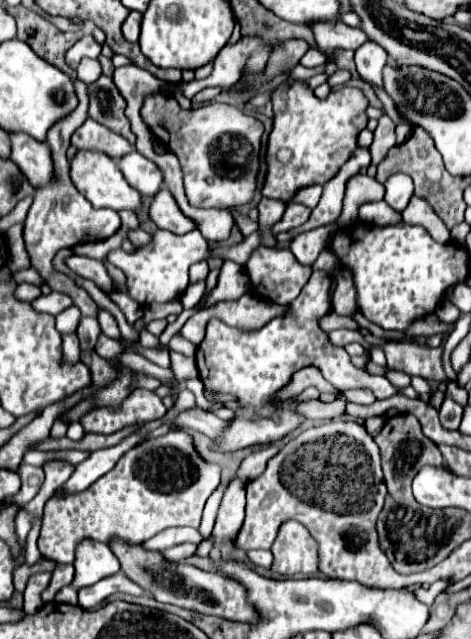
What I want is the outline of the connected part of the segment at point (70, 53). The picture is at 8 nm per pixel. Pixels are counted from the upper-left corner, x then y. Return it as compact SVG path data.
M83 36L81 40L77 40L65 54L65 62L71 66L71 68L77 68L79 62L83 58L97 58L101 54L101 46L95 42L93 36Z

